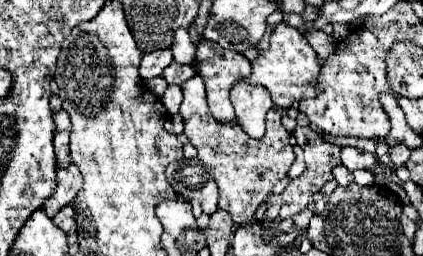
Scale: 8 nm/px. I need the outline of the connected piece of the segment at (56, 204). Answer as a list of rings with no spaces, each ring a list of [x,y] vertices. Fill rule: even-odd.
[[[71,164],[69,168],[65,168],[65,170],[57,170],[57,180],[59,180],[57,190],[53,192],[51,200],[47,200],[45,206],[43,206],[45,212],[47,212],[47,216],[51,216],[51,218],[53,218],[63,206],[71,204],[71,202],[75,200],[77,192],[83,188],[79,170],[77,170],[73,164]]]

